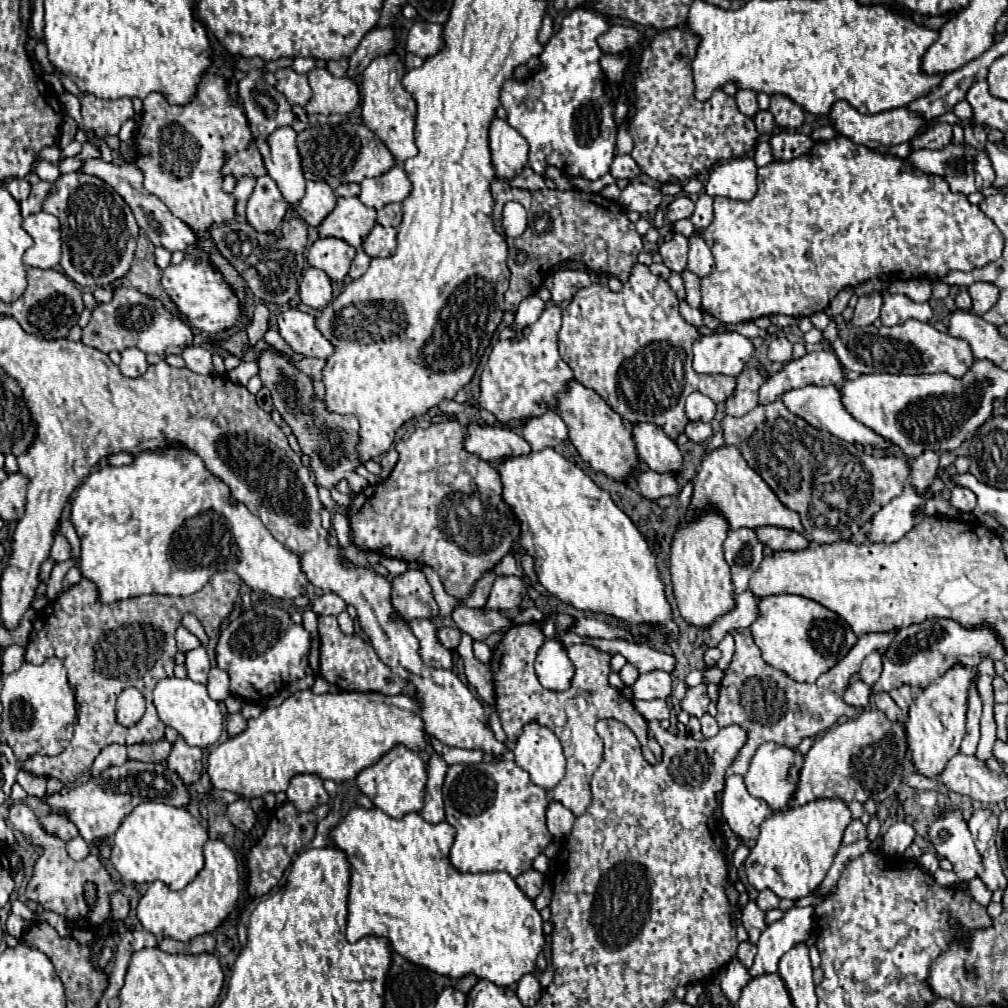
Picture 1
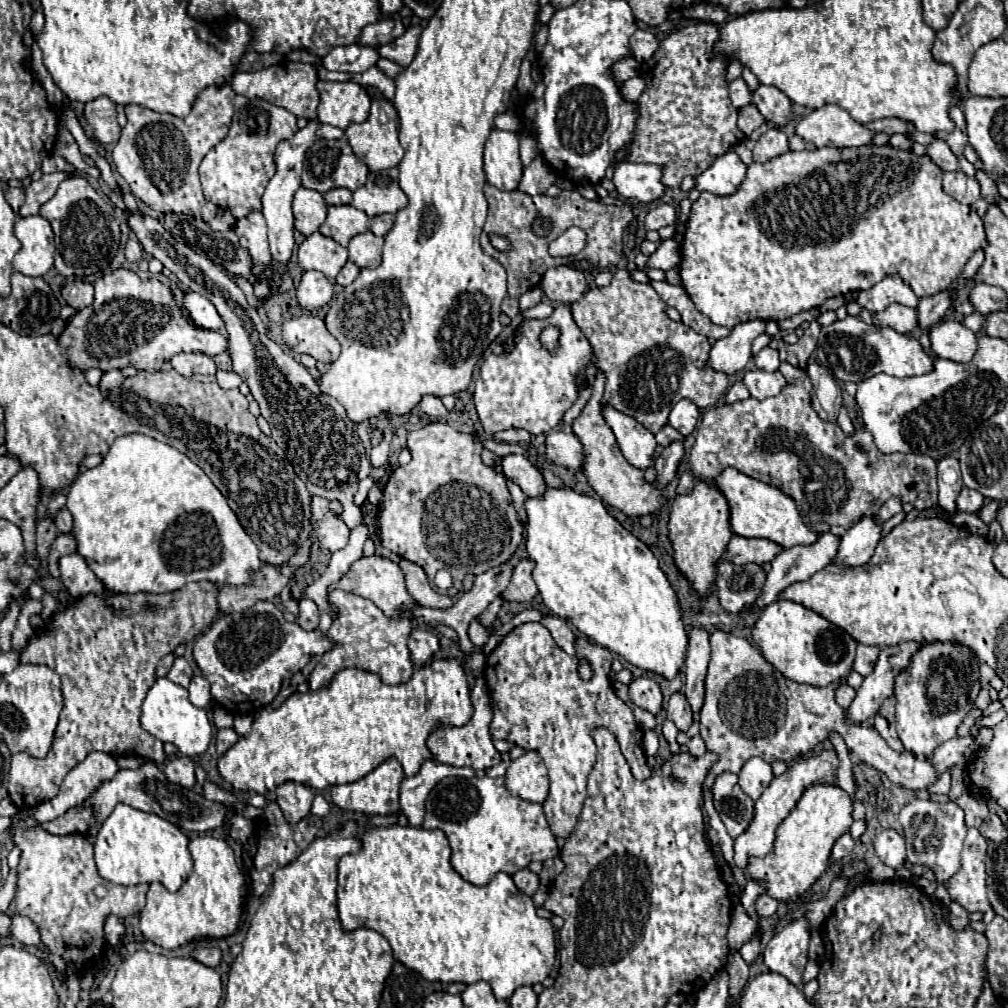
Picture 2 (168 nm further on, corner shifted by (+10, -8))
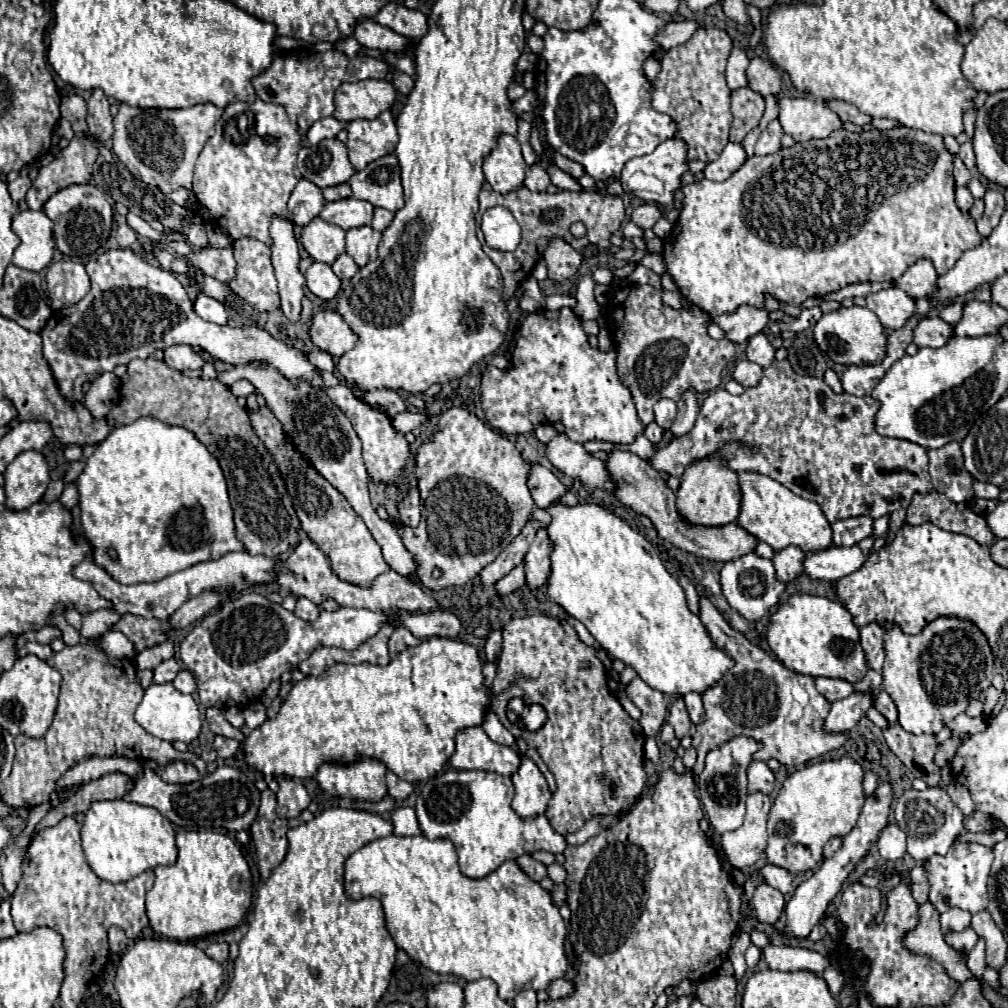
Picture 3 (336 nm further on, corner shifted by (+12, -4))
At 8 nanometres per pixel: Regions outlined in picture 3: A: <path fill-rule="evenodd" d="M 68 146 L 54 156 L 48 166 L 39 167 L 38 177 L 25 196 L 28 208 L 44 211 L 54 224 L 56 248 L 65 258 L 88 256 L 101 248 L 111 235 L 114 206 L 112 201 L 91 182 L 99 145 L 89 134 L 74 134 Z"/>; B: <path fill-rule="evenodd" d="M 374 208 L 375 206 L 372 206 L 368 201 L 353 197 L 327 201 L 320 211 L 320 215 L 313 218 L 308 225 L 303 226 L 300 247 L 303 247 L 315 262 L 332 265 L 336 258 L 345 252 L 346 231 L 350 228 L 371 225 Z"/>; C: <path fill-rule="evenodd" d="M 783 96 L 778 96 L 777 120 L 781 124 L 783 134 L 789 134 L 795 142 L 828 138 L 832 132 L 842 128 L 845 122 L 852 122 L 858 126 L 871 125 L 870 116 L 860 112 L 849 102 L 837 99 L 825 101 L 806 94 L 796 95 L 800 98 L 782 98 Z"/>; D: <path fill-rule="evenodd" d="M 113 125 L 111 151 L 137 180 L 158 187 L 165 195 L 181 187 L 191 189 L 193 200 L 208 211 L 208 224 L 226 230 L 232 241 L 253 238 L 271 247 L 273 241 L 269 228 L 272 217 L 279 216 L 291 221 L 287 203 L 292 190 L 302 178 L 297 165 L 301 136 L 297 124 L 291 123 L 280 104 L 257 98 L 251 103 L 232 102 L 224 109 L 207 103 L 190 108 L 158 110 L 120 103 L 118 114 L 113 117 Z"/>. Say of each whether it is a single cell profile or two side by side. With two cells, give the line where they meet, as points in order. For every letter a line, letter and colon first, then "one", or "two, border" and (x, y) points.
A: two, border (90, 182), (74, 183), (59, 189), (43, 204), (43, 210)
B: two, border (319, 217), (329, 223), (339, 225), (345, 231)
C: two, border (826, 101), (825, 103), (843, 122)
D: two, border (223, 109), (223, 112), (215, 122), (213, 131), (195, 159), (191, 188)

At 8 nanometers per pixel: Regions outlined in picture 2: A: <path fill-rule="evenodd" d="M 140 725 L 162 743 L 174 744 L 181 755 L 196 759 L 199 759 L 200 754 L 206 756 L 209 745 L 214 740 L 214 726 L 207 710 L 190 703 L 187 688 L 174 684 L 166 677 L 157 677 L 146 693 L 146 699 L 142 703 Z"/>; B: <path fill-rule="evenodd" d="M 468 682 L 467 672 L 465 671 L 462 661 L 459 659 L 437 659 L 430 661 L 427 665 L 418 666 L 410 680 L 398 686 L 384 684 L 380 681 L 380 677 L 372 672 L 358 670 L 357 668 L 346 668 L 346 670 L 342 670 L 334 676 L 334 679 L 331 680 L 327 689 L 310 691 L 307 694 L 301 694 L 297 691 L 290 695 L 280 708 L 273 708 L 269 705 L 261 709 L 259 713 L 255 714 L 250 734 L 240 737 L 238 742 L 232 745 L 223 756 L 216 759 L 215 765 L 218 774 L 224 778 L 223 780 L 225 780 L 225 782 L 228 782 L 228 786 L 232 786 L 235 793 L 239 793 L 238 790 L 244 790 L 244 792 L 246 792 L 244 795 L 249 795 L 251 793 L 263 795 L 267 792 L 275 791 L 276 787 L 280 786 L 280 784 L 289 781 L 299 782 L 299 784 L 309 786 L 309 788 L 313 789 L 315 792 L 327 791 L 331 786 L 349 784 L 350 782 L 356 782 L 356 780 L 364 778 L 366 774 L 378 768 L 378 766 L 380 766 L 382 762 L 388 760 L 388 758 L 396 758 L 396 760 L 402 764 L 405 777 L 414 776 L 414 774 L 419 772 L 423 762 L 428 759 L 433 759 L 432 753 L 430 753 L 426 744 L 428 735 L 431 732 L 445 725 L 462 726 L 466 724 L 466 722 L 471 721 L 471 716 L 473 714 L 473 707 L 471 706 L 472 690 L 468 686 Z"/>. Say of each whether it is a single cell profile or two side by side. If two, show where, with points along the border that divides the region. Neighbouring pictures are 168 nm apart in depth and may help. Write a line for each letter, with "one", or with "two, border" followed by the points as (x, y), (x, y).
A: one
B: one

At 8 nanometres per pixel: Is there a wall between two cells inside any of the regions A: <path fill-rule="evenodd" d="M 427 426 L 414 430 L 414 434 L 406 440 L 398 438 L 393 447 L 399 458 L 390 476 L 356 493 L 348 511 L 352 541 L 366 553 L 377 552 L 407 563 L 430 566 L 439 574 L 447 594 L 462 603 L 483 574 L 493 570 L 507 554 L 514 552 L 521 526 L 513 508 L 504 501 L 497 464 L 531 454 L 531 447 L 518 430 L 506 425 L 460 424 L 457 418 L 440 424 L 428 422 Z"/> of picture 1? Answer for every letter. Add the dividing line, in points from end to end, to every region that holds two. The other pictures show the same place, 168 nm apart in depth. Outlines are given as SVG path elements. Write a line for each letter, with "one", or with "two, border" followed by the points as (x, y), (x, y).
A: two, border (466, 423), (466, 436), (463, 442), (465, 448), (496, 465)

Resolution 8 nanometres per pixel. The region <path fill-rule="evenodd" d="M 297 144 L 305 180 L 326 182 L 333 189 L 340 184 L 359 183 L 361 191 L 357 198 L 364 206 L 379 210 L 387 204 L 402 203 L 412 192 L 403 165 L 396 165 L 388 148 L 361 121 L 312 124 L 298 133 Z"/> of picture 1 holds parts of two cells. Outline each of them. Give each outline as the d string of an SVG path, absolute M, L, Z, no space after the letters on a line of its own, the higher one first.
M361 121L312 124L298 133L297 144L305 180L326 182L333 189L340 184L362 183L364 178L382 176L396 165L388 148Z
M395 165L382 176L364 178L360 198L364 206L379 210L391 203L402 203L412 192L412 184L404 171L403 165Z

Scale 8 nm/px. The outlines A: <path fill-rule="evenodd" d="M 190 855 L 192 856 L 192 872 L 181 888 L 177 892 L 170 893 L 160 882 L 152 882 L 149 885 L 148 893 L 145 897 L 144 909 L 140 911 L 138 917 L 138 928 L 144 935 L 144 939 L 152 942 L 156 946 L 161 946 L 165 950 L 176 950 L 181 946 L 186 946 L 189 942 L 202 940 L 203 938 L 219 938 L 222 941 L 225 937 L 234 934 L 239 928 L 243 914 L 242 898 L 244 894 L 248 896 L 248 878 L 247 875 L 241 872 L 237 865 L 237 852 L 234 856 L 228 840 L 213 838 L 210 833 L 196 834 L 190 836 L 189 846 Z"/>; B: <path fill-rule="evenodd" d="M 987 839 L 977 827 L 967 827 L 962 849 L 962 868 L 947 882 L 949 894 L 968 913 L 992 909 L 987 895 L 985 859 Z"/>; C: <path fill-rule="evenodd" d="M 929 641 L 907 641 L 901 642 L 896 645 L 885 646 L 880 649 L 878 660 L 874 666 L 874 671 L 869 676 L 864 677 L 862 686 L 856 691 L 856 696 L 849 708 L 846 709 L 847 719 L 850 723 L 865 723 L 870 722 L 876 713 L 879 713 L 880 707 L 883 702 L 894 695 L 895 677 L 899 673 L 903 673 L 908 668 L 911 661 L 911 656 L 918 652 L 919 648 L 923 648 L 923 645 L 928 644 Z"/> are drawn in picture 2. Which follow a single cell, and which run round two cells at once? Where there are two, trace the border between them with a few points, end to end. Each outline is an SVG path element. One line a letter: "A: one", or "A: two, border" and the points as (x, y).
A: one
B: one
C: one

